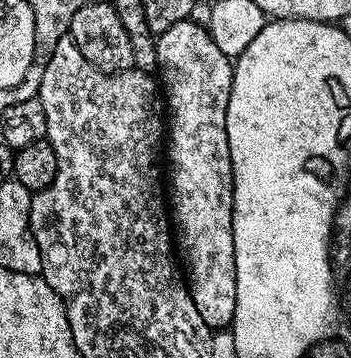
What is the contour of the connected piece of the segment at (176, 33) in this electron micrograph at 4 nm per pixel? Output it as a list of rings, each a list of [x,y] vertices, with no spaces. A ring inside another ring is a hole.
[[[181,20],[176,22],[176,26],[170,26],[156,36],[157,71],[162,72],[160,80],[164,85],[164,104],[168,109],[168,152],[170,148],[170,160],[174,163],[174,173],[171,176],[169,173],[168,176],[168,200],[172,205],[172,228],[176,233],[176,248],[188,273],[188,287],[196,311],[210,329],[226,330],[233,325],[236,314],[236,246],[232,230],[234,175],[226,129],[234,65],[231,57],[223,54],[209,31],[203,25],[201,28],[196,20]]]

